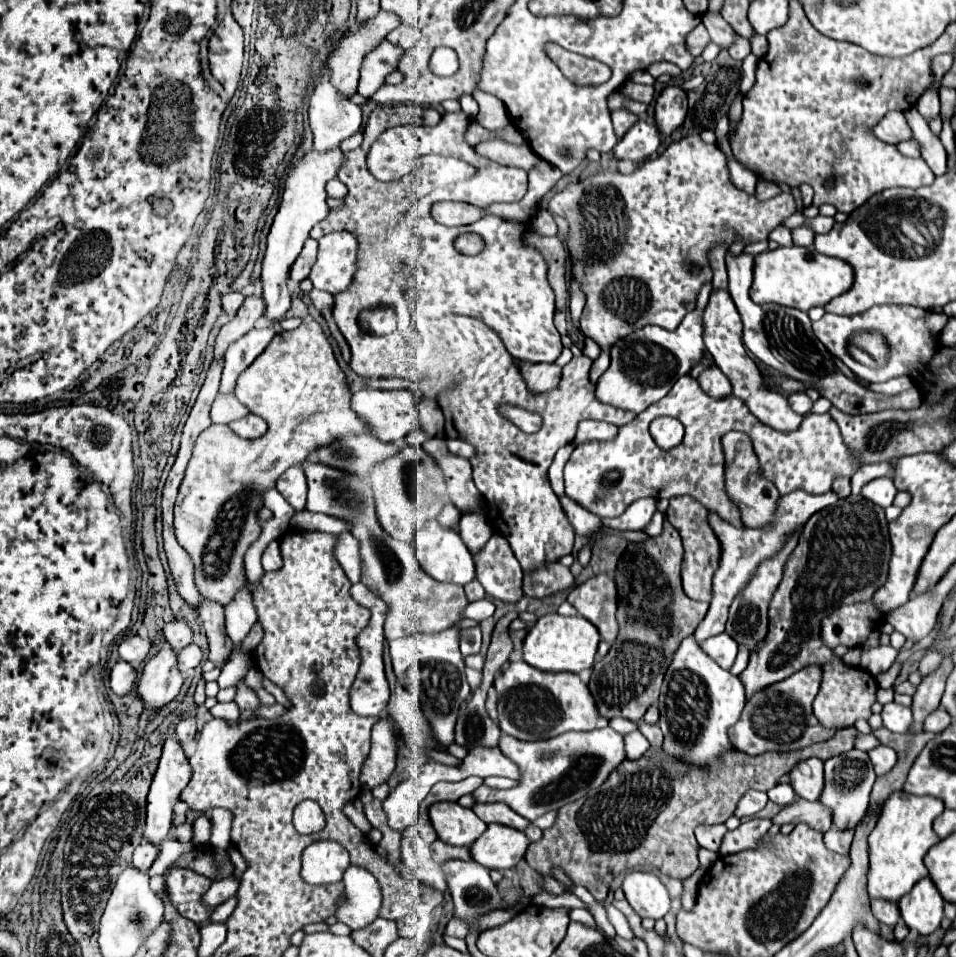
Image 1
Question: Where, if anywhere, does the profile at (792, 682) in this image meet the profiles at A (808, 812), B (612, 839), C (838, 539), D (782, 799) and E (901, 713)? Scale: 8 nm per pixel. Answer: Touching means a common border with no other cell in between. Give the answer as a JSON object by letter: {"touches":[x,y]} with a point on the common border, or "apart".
{"A":"apart","B":{"touches":[784,751]},"C":{"touches":[785,677]},"D":"apart","E":"apart"}

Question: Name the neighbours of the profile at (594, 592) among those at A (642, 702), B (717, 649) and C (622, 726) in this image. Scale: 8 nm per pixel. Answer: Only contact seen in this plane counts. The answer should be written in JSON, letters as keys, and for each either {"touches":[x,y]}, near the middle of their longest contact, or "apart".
{"A":{"touches":[616,608]},"B":"apart","C":"apart"}

